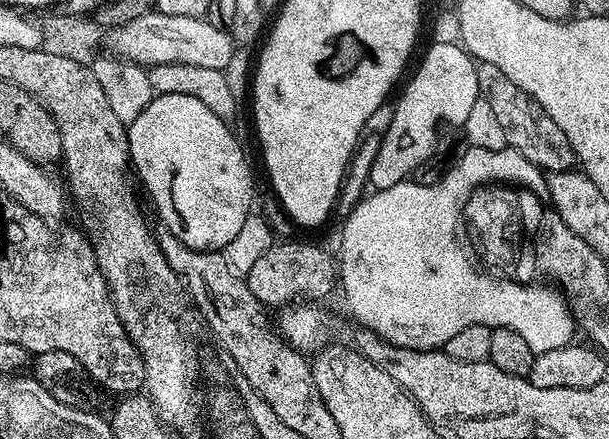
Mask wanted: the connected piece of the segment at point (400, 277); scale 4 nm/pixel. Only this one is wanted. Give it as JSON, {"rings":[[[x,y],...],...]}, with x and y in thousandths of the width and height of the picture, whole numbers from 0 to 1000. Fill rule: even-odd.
{"rings":[[[768,333],[762,349],[741,371],[731,385],[729,396],[713,419],[704,424],[690,424],[685,415],[668,412],[647,419],[647,428],[634,428],[632,433],[611,433],[606,451],[598,451],[578,481],[571,487],[571,499],[565,506],[565,526],[558,533],[558,579],[555,576],[555,642],[565,651],[565,679],[571,686],[571,706],[581,722],[591,731],[589,740],[599,752],[614,756],[621,763],[627,779],[639,779],[642,788],[658,788],[660,793],[673,793],[675,797],[721,797],[729,790],[732,774],[739,774],[739,765],[745,765],[752,756],[759,756],[759,747],[765,747],[772,738],[791,738],[793,743],[816,745],[829,743],[844,756],[851,756],[851,765],[857,765],[857,774],[864,774],[864,784],[870,793],[875,811],[882,806],[895,806],[905,802],[908,793],[923,793],[934,786],[941,777],[939,752],[943,761],[943,736],[939,729],[939,711],[933,702],[933,683],[926,677],[918,658],[900,651],[859,651],[854,642],[839,642],[839,631],[829,629],[816,640],[803,636],[787,636],[778,629],[775,613],[764,604],[755,579],[745,574],[742,560],[742,506],[749,506],[749,487],[755,478],[755,460],[762,460],[762,442],[768,442],[768,433],[775,433],[775,424],[782,424],[782,415],[791,410],[818,410],[841,412],[844,424],[852,431],[875,426],[885,437],[898,435],[900,410],[892,394],[877,392],[877,380],[870,374],[870,364],[864,364],[864,355],[857,355],[857,346],[844,339],[833,342],[800,342],[798,337],[778,337]],[[709,579],[716,579],[716,615],[729,615],[729,633],[709,633]]]}

